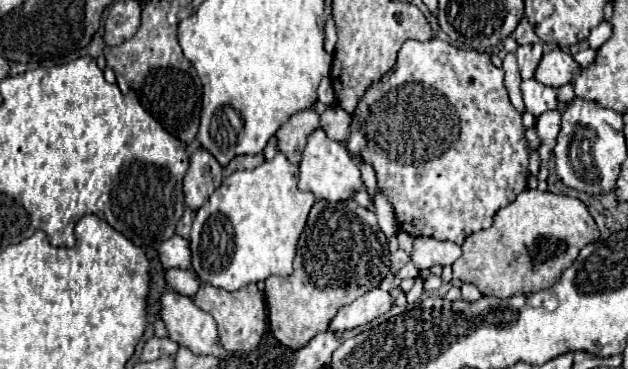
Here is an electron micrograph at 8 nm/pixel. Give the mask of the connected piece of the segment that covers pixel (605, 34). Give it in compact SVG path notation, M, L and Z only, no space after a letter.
M603 21L590 32L590 36L588 36L588 44L590 44L594 50L598 50L610 36L612 36L611 24L607 21Z

